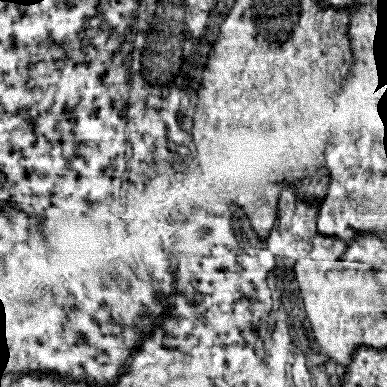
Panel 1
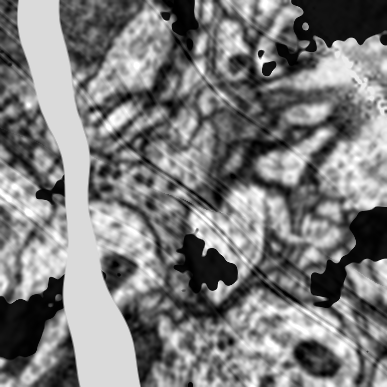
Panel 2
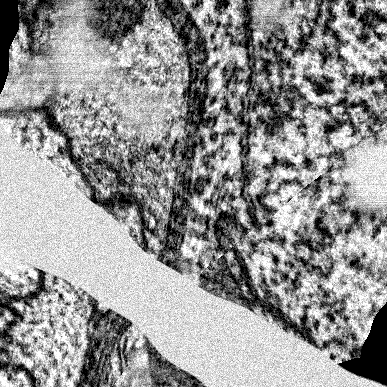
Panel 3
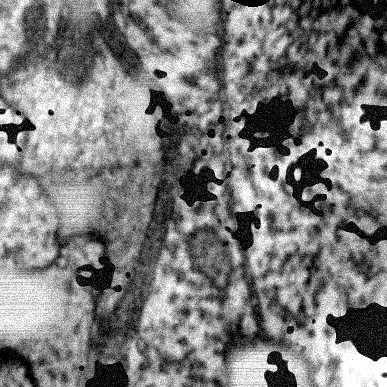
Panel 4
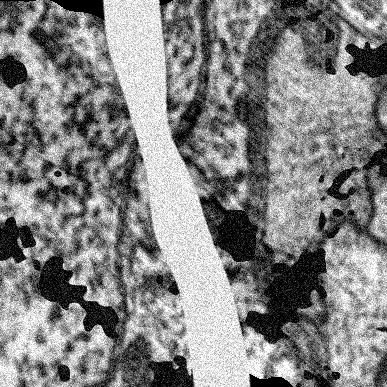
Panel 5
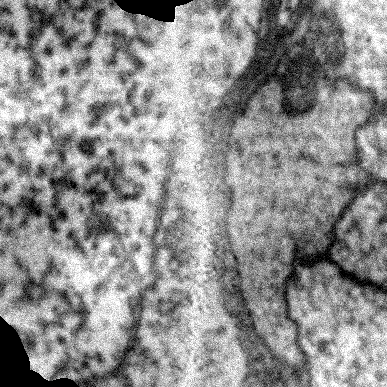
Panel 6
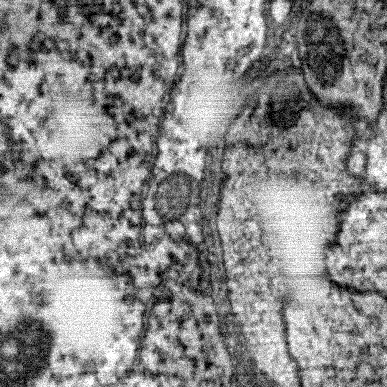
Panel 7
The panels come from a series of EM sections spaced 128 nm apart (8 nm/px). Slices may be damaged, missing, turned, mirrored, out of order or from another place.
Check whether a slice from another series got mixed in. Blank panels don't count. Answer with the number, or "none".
2

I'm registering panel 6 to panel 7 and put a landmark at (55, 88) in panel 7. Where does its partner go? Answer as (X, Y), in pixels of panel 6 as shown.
(67, 113)

